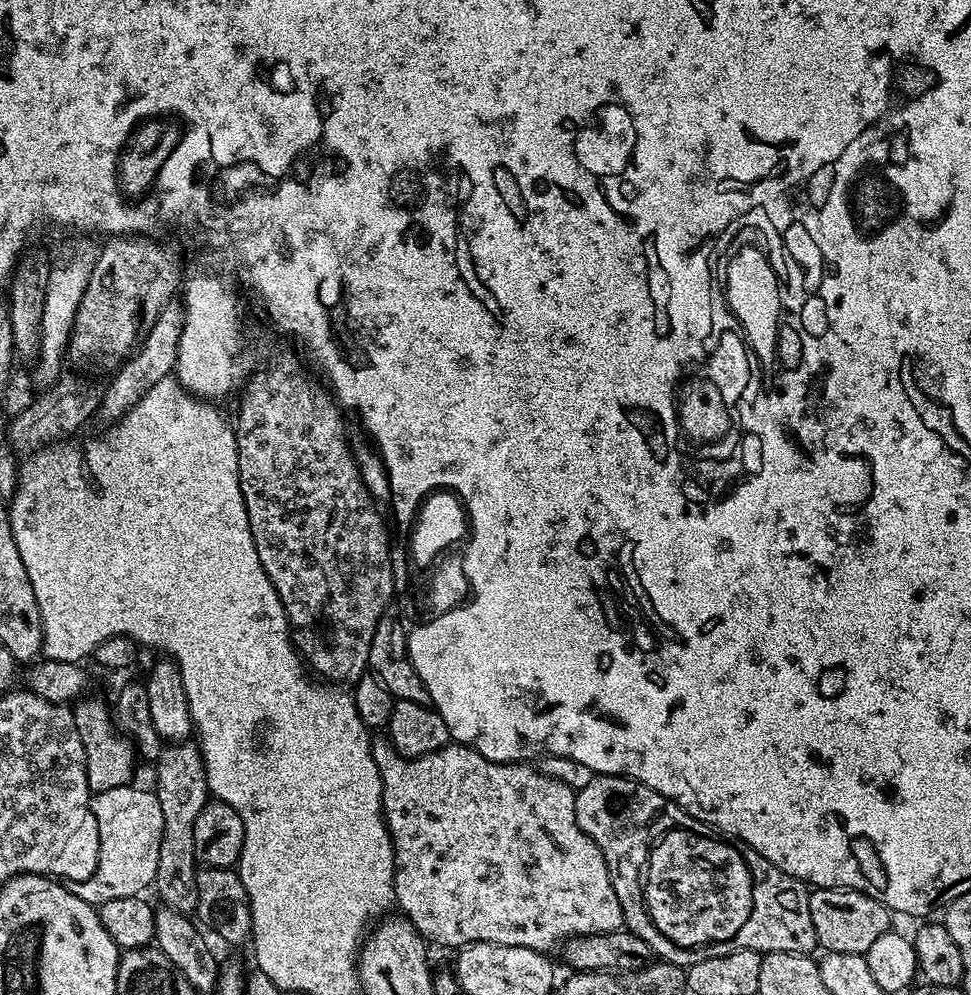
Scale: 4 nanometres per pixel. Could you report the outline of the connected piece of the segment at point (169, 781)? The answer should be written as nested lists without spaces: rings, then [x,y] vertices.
[[[172,742],[164,746],[160,757],[154,761],[156,768],[156,785],[154,791],[158,798],[158,806],[162,806],[162,842],[158,846],[158,870],[154,881],[154,889],[160,895],[159,903],[166,908],[173,908],[176,912],[185,914],[195,913],[198,902],[198,861],[194,854],[194,822],[198,814],[202,814],[202,806],[206,806],[210,799],[208,783],[206,782],[206,766],[204,755],[200,753],[199,743]]]

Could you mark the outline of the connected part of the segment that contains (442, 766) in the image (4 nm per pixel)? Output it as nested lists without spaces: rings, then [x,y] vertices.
[[[387,738],[373,739],[372,753],[374,762],[382,778],[382,802],[384,803],[384,821],[392,835],[392,845],[396,851],[396,873],[392,885],[396,891],[395,907],[407,917],[408,921],[420,931],[425,941],[445,944],[451,950],[459,950],[465,944],[490,942],[502,946],[526,946],[535,952],[551,953],[556,940],[567,942],[574,936],[606,934],[619,932],[624,928],[622,908],[614,894],[612,879],[602,858],[602,850],[576,821],[576,792],[562,782],[542,774],[539,767],[528,762],[518,764],[499,764],[482,758],[473,748],[465,744],[450,742],[444,748],[420,756],[416,760],[407,760],[399,756],[392,748],[392,741]]]

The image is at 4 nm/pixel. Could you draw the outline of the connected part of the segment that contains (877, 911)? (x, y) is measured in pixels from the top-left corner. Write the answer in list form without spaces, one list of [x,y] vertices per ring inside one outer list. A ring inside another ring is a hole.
[[[817,888],[809,891],[808,901],[816,942],[824,952],[862,956],[877,938],[893,927],[894,916],[887,904],[856,892],[853,888]]]

